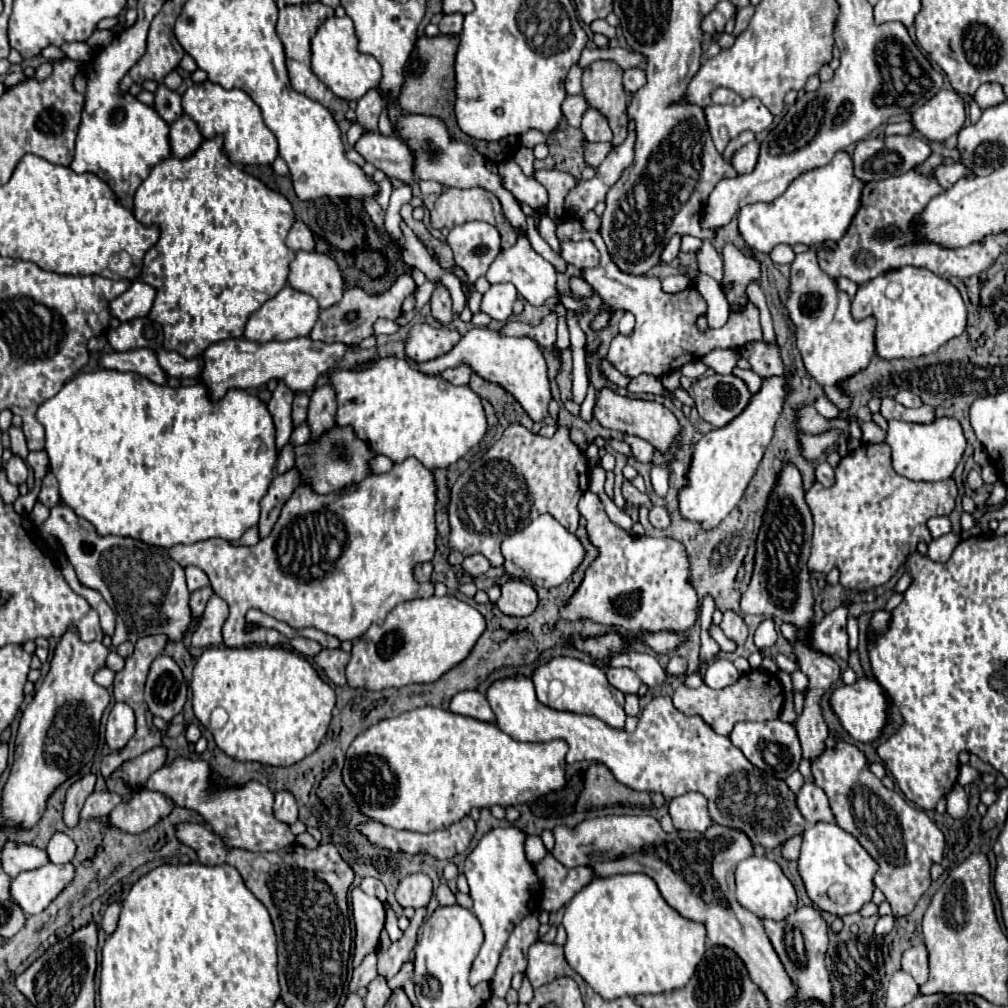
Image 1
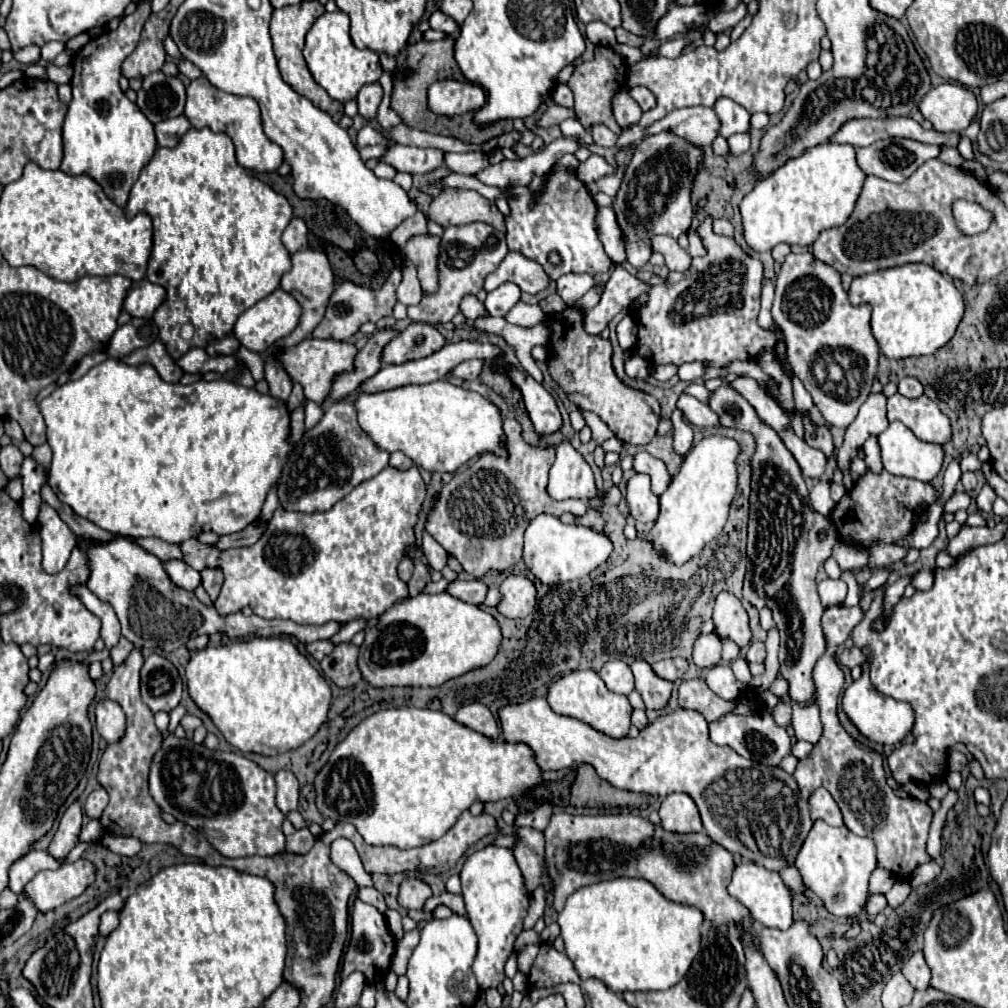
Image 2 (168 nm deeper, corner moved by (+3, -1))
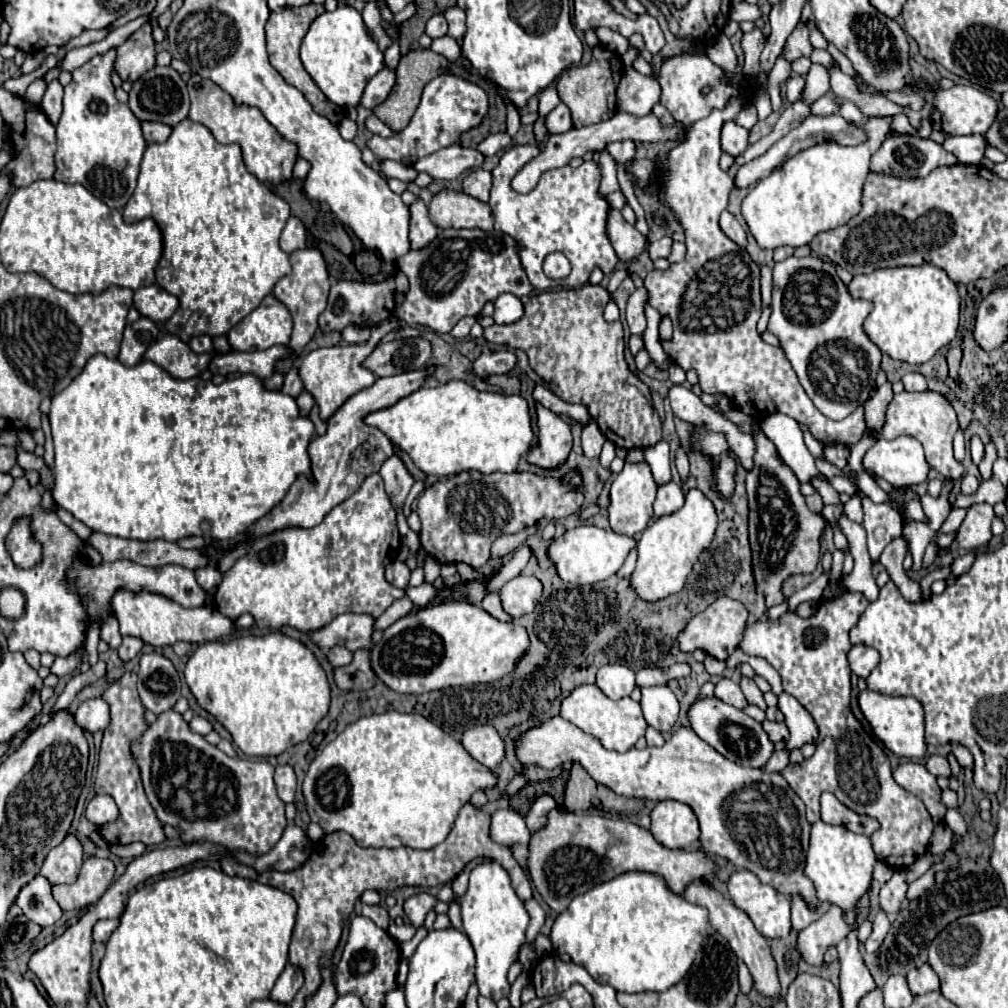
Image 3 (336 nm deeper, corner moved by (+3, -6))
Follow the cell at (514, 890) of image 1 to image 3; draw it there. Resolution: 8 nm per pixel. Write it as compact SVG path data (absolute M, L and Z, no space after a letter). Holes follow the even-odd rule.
M495 861L479 863L469 875L469 889L461 897L463 911L463 931L469 937L477 953L477 985L483 997L499 1001L509 997L507 971L519 959L519 949L525 945L525 931L529 925L529 913L523 907L523 901L515 895L507 871Z

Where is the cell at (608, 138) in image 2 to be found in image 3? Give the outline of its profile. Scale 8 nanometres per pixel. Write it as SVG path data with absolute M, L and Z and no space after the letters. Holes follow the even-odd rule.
M615 141L607 145L607 151L619 161L619 163L627 163L635 157L635 143L633 141Z

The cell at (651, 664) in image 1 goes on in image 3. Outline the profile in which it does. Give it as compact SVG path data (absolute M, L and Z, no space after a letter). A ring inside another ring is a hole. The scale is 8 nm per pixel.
M643 687L641 693L641 709L647 723L661 733L671 731L679 715L679 703L673 691L669 687Z

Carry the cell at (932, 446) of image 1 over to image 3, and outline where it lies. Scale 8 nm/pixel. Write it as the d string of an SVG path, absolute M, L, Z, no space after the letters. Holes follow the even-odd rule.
M897 437L893 441L877 439L863 457L863 469L895 487L909 487L927 481L931 467L927 467L923 447L917 439Z

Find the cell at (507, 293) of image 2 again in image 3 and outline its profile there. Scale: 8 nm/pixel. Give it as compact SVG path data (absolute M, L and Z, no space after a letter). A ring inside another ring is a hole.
M503 293L499 295L499 299L495 301L495 313L493 319L499 325L509 325L515 323L523 317L523 303L519 297L511 295L511 293Z

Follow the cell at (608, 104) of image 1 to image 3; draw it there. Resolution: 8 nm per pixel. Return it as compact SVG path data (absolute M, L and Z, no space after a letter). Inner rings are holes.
M597 45L593 49L593 59L589 65L573 65L561 73L557 79L557 93L561 101L571 109L573 125L587 127L593 123L601 123L611 119L617 113L615 91L623 77L623 61L617 53L611 53L607 47Z

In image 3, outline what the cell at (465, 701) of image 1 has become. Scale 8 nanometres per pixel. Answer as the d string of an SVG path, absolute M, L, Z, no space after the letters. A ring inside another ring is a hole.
M471 727L463 733L461 743L469 755L487 769L495 769L505 755L503 741L493 727Z

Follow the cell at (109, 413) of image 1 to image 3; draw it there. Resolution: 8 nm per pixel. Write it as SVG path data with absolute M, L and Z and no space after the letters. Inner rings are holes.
M97 353L87 361L83 371L71 381L71 385L51 399L49 421L53 431L53 443L55 443L53 499L59 507L73 513L87 527L105 535L139 539L139 541L151 541L151 539L177 541L191 535L205 537L207 541L237 539L239 535L243 535L243 531L247 531L247 527L251 527L251 523L255 523L257 519L267 515L275 505L281 503L281 499L287 495L289 487L299 475L305 475L309 481L313 481L311 463L307 455L307 445L315 435L315 427L311 419L299 413L299 407L291 395L265 389L263 379L257 375L241 375L237 379L227 379L221 385L203 381L199 377L183 381L183 379L171 377L165 369L161 369L153 361L141 361L135 367L125 367L123 363L117 363L117 359L107 359L105 355Z

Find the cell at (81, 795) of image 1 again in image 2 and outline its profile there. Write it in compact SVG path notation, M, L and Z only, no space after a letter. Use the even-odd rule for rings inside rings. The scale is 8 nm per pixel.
M75 800L65 810L63 818L59 820L59 828L57 828L55 836L53 836L53 842L47 848L51 856L63 858L77 844L77 838L79 838L79 832L81 832L81 816L83 816L81 804Z

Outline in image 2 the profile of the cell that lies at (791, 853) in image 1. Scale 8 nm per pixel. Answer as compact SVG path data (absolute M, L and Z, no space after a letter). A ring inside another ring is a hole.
M793 864L785 866L785 868L779 872L779 876L781 876L781 880L783 880L791 890L801 890L801 892L803 892L801 876L799 876L799 872L797 872L797 868L795 868Z

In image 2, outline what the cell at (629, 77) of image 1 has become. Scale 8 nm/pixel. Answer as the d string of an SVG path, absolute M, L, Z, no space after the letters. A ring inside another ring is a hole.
M627 84L627 92L641 106L641 110L649 110L649 108L655 106L655 96L653 96L653 92L649 88L645 88L645 86L629 86Z

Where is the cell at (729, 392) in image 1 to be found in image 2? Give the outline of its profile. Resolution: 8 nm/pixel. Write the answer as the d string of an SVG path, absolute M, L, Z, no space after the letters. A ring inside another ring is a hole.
M723 384L717 390L713 390L709 394L707 406L719 416L719 422L723 428L749 430L757 438L757 452L751 458L753 476L751 476L751 510L749 510L749 542L747 542L747 558L751 562L745 576L745 584L743 584L743 598L759 610L769 608L773 612L773 620L781 634L781 648L779 648L781 676L789 682L789 696L795 702L815 704L813 666L825 654L825 648L827 648L827 642L821 630L821 616L825 608L821 606L819 596L817 596L815 574L817 574L817 568L831 556L831 550L837 544L837 536L829 528L827 518L809 506L809 490L803 482L799 464L795 462L793 454L785 448L777 432L759 420L753 406L731 384ZM823 528L829 528L829 536L823 542L819 542L817 534Z

